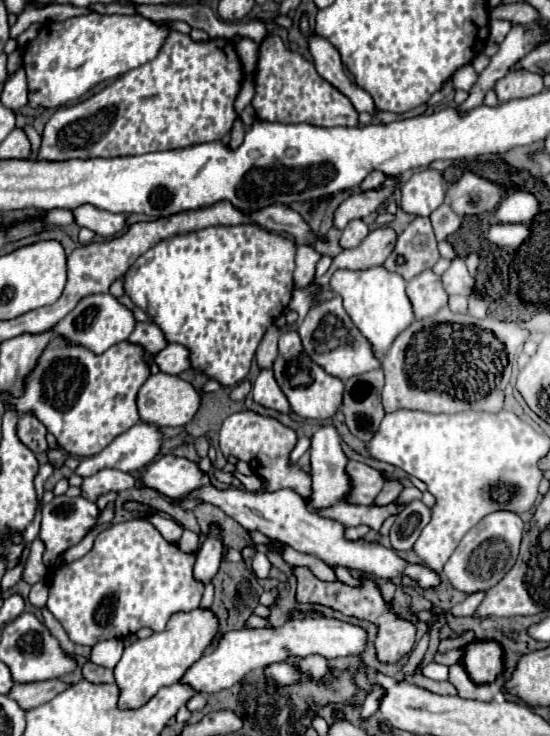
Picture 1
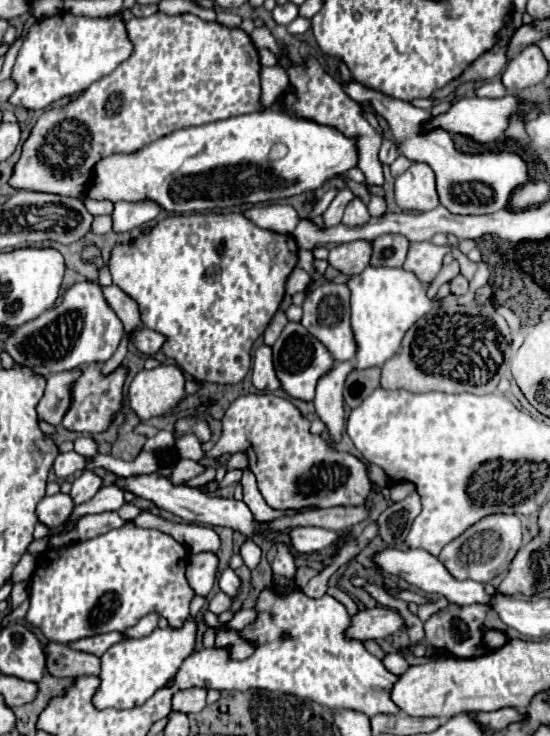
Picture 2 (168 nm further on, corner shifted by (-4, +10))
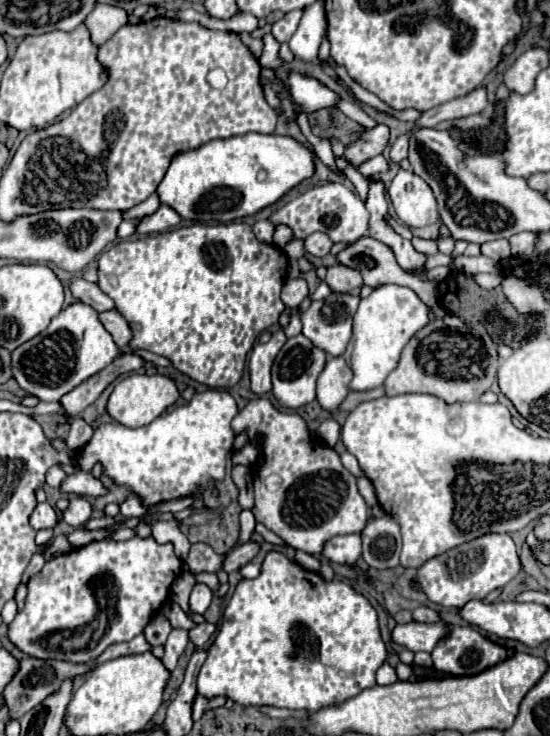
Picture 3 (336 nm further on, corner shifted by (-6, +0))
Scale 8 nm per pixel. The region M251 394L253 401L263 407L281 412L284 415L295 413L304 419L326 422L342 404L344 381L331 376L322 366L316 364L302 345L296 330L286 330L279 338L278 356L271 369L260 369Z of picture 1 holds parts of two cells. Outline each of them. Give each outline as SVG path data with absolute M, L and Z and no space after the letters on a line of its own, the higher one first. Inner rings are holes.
M285 329L285 332L280 336L278 356L274 359L271 369L278 387L288 399L291 413L304 419L316 419L316 421L324 423L339 410L342 404L344 381L327 374L322 366L316 364L306 354L298 331Z
M260 369L259 373L254 383L252 383L253 401L284 415L291 413L288 399L286 399L281 388L278 387L272 369Z

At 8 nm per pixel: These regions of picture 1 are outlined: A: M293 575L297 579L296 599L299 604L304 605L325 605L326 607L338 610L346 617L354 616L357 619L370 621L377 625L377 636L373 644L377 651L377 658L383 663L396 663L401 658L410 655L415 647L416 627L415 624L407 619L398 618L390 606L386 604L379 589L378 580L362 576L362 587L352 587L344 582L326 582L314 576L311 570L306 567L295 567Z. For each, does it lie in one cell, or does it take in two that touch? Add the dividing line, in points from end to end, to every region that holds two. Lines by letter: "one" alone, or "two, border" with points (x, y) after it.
A: one

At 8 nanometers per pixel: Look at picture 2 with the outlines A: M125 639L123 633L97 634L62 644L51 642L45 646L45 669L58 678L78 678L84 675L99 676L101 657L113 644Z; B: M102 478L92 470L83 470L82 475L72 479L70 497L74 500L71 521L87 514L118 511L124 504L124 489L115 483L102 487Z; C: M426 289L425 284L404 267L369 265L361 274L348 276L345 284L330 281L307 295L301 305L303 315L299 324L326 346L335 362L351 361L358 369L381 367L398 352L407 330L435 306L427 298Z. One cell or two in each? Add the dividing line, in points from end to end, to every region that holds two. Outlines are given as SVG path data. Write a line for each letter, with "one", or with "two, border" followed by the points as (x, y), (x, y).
A: two, border (66, 645), (83, 651), (100, 657)
B: two, border (101, 486), (89, 499), (75, 505)
C: two, border (345, 283), (349, 291), (350, 329), (357, 346), (354, 361)

